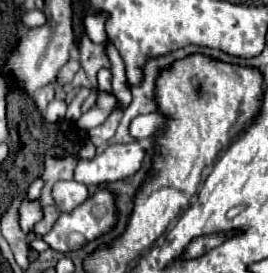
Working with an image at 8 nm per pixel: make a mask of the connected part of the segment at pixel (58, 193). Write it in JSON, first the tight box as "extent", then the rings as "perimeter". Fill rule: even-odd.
{"extent":[53,180,87,212],"perimeter":[[[63,180],[53,186],[53,198],[59,212],[73,212],[79,204],[87,200],[87,186],[75,180]]]}

